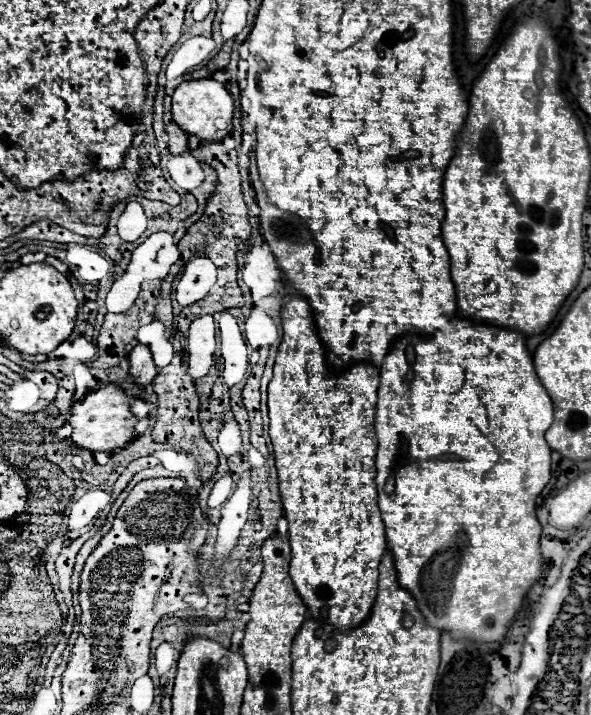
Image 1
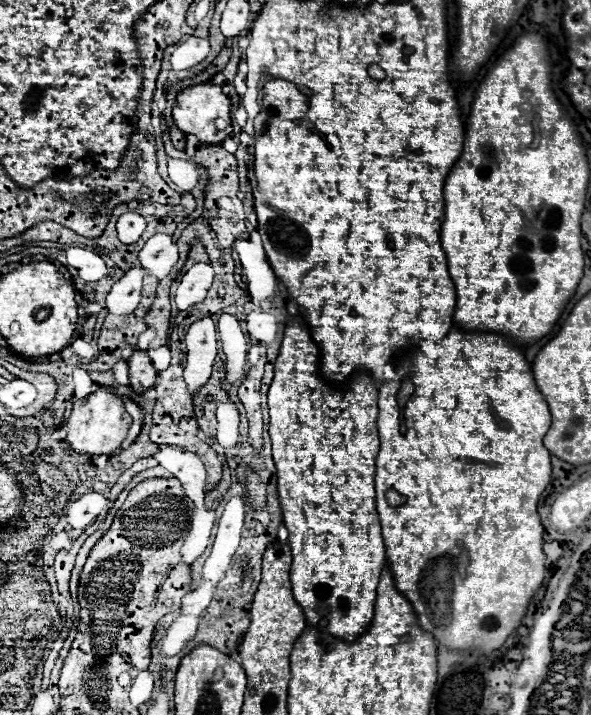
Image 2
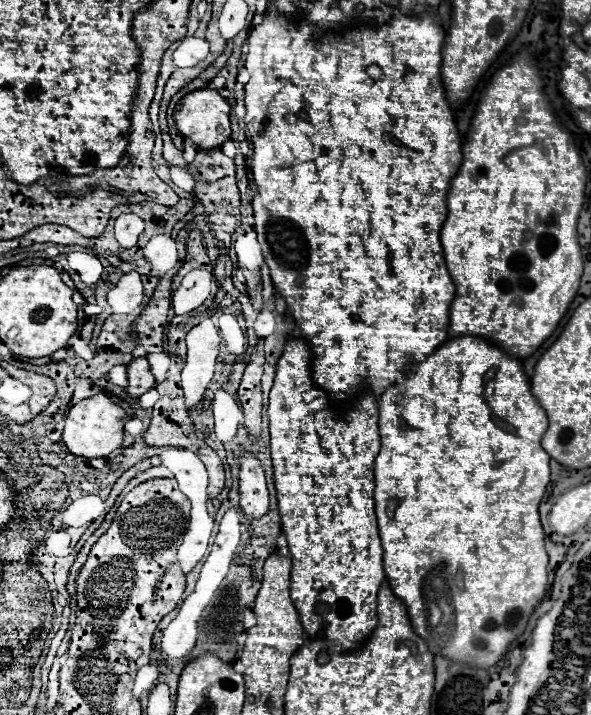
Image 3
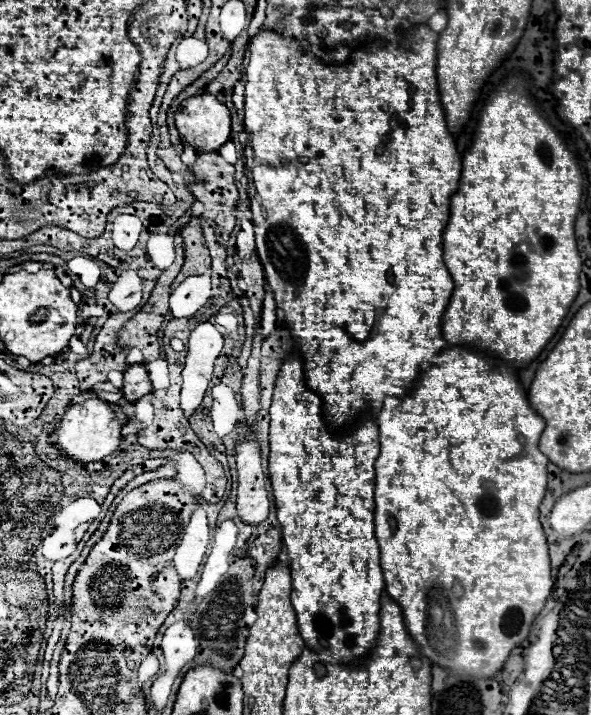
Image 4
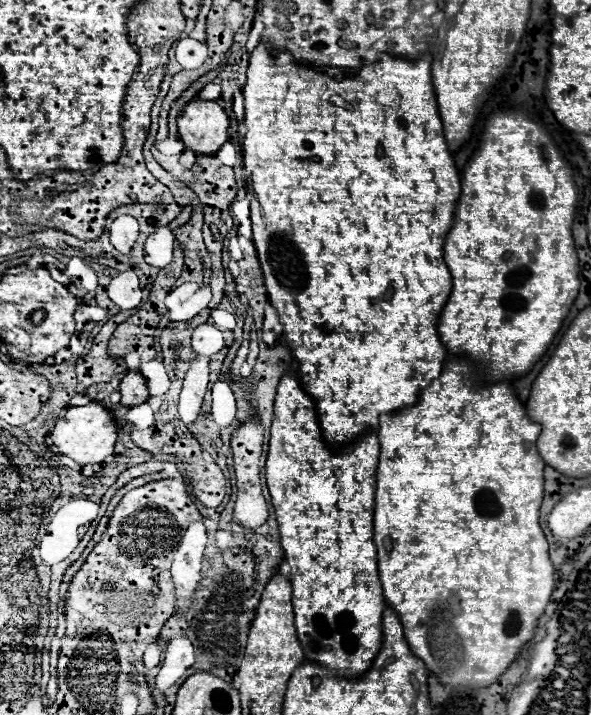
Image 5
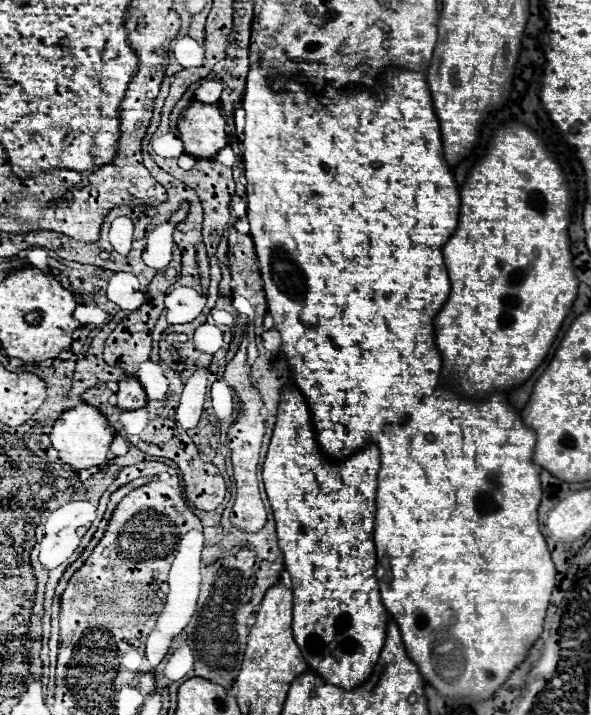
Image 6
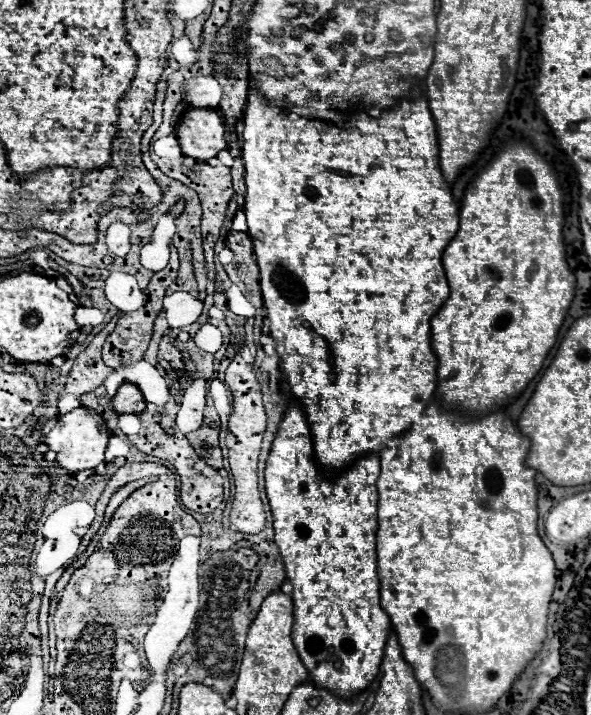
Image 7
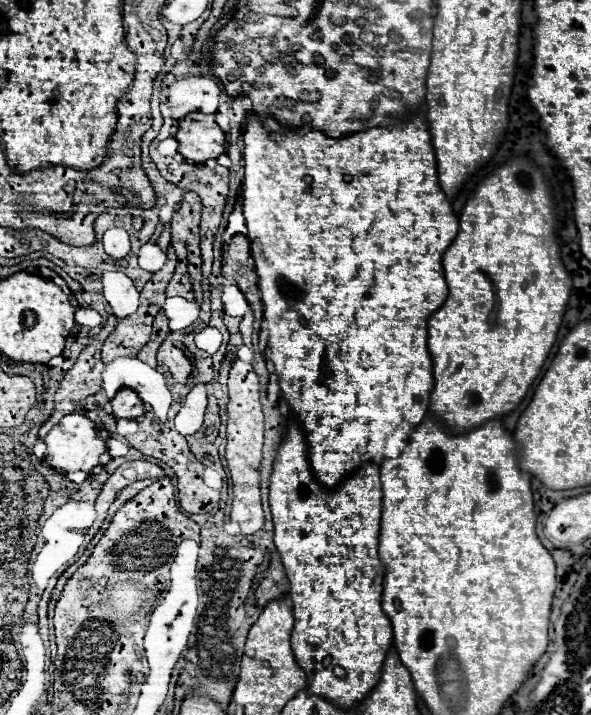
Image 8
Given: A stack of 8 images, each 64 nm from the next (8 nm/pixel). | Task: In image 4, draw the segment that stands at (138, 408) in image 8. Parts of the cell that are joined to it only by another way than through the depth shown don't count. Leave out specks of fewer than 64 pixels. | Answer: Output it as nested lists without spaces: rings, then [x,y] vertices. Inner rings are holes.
[[[144,364],[130,366],[124,372],[122,392],[124,392],[124,398],[128,402],[138,402],[140,398],[144,398],[146,394],[152,392],[152,384],[150,384],[150,378],[148,378],[148,372],[146,372]]]

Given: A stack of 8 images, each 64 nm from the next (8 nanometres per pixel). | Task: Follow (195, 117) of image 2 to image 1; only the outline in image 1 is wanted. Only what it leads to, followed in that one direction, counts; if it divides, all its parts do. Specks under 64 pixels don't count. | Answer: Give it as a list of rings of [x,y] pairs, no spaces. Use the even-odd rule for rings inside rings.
[[[212,78],[184,82],[172,94],[172,118],[174,122],[188,134],[198,136],[206,142],[220,142],[232,132],[232,114],[234,114],[234,100],[224,88],[222,82]]]

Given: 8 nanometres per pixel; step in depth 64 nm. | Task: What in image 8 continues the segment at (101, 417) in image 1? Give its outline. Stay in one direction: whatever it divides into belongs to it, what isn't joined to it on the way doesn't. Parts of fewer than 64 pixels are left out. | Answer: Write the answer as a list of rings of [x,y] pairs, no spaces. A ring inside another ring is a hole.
[[[72,412],[66,414],[44,438],[46,444],[46,456],[48,464],[56,470],[62,470],[64,474],[68,472],[90,472],[94,466],[98,466],[98,458],[104,452],[104,438],[100,438],[98,424],[92,422],[84,412]]]

